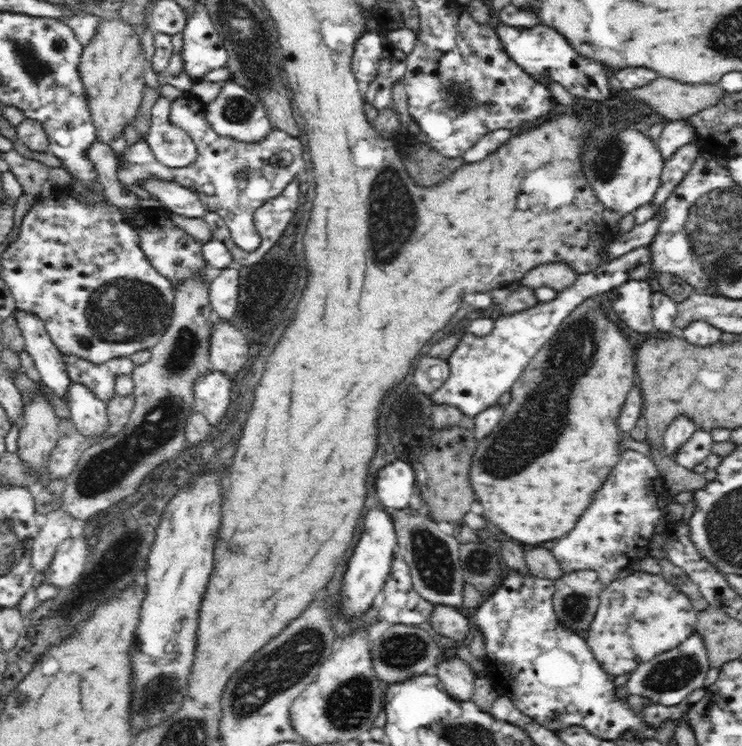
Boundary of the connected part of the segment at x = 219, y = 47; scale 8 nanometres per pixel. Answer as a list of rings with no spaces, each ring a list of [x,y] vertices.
[[[201,2],[192,4],[182,33],[181,57],[188,76],[199,80],[215,68],[227,66],[225,43]]]

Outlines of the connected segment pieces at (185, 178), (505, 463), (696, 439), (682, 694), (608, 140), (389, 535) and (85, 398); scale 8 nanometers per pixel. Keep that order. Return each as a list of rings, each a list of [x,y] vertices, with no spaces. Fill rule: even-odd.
[[[186,93],[182,97],[174,99],[171,104],[169,119],[176,126],[184,129],[196,145],[198,154],[190,166],[174,169],[162,165],[154,157],[147,141],[140,136],[137,143],[128,145],[122,156],[116,155],[118,159],[117,177],[124,185],[142,185],[150,178],[158,178],[164,181],[173,181],[178,185],[192,189],[193,192],[200,196],[200,202],[208,211],[218,213],[224,220],[228,230],[230,230],[231,240],[234,241],[235,246],[246,250],[246,252],[254,252],[262,242],[253,222],[254,214],[264,203],[283,194],[287,186],[296,180],[296,176],[304,174],[304,146],[302,146],[302,142],[298,137],[275,127],[260,142],[238,142],[234,138],[220,136],[215,130],[212,130],[211,124],[205,117],[205,105],[202,101],[196,99],[192,93]]]
[[[592,296],[585,299],[576,309],[562,321],[560,328],[556,334],[548,340],[548,342],[540,348],[535,357],[525,366],[520,378],[512,385],[509,390],[510,400],[505,404],[502,420],[498,422],[496,428],[477,442],[477,450],[473,454],[470,470],[470,483],[475,494],[476,505],[478,509],[484,508],[479,512],[484,512],[486,518],[500,528],[506,536],[520,540],[524,544],[540,544],[552,538],[562,538],[564,534],[568,534],[572,530],[572,526],[576,526],[580,514],[584,514],[584,510],[588,508],[588,502],[592,502],[592,490],[600,490],[600,486],[606,482],[612,466],[616,466],[617,459],[624,452],[621,446],[622,431],[618,429],[618,416],[620,416],[621,407],[624,406],[626,396],[630,389],[634,386],[636,380],[636,372],[632,368],[632,350],[628,340],[624,338],[624,334],[620,334],[618,326],[614,322],[610,322],[606,318],[604,312],[604,300],[606,296]]]
[[[697,428],[690,440],[684,442],[684,446],[680,446],[680,449],[675,452],[673,459],[680,466],[692,471],[695,466],[710,456],[714,443],[707,430]]]
[[[694,632],[673,650],[638,666],[630,674],[628,682],[623,686],[628,692],[628,707],[643,715],[643,707],[648,707],[649,704],[660,704],[666,707],[680,705],[686,702],[688,694],[703,687],[707,672],[711,668],[704,639],[698,635],[698,632]]]
[[[614,122],[612,126],[600,124],[592,130],[582,164],[594,195],[605,208],[624,216],[652,202],[660,188],[665,161],[648,135]]]
[[[378,503],[364,516],[360,540],[356,542],[352,556],[348,558],[348,568],[344,572],[339,600],[340,614],[344,614],[345,618],[360,616],[362,612],[366,612],[372,606],[376,594],[380,592],[391,573],[396,544],[398,544],[398,538],[395,535],[395,526],[391,516],[387,513],[386,507]]]
[[[71,382],[65,400],[76,430],[88,438],[101,439],[109,424],[106,402],[98,400],[91,390],[75,382]]]

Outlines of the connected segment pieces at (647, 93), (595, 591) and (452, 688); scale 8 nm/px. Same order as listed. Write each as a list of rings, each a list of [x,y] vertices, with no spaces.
[[[655,78],[646,86],[628,92],[642,104],[648,102],[652,110],[669,121],[686,119],[714,106],[724,93],[719,84],[689,85],[668,78]]]
[[[578,570],[562,575],[555,579],[555,591],[552,597],[555,613],[566,627],[573,631],[588,630],[594,620],[600,602],[600,593],[604,585],[599,581],[597,572],[593,570]]]
[[[455,656],[443,661],[432,672],[440,681],[452,699],[468,701],[473,698],[476,691],[477,675],[460,657]]]

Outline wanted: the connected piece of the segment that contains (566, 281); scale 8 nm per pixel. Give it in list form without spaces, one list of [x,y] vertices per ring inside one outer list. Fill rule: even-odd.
[[[562,261],[546,263],[528,270],[522,276],[519,284],[533,288],[533,290],[540,287],[554,288],[560,293],[565,288],[570,288],[578,275],[576,271],[572,270],[572,266],[566,265]]]

